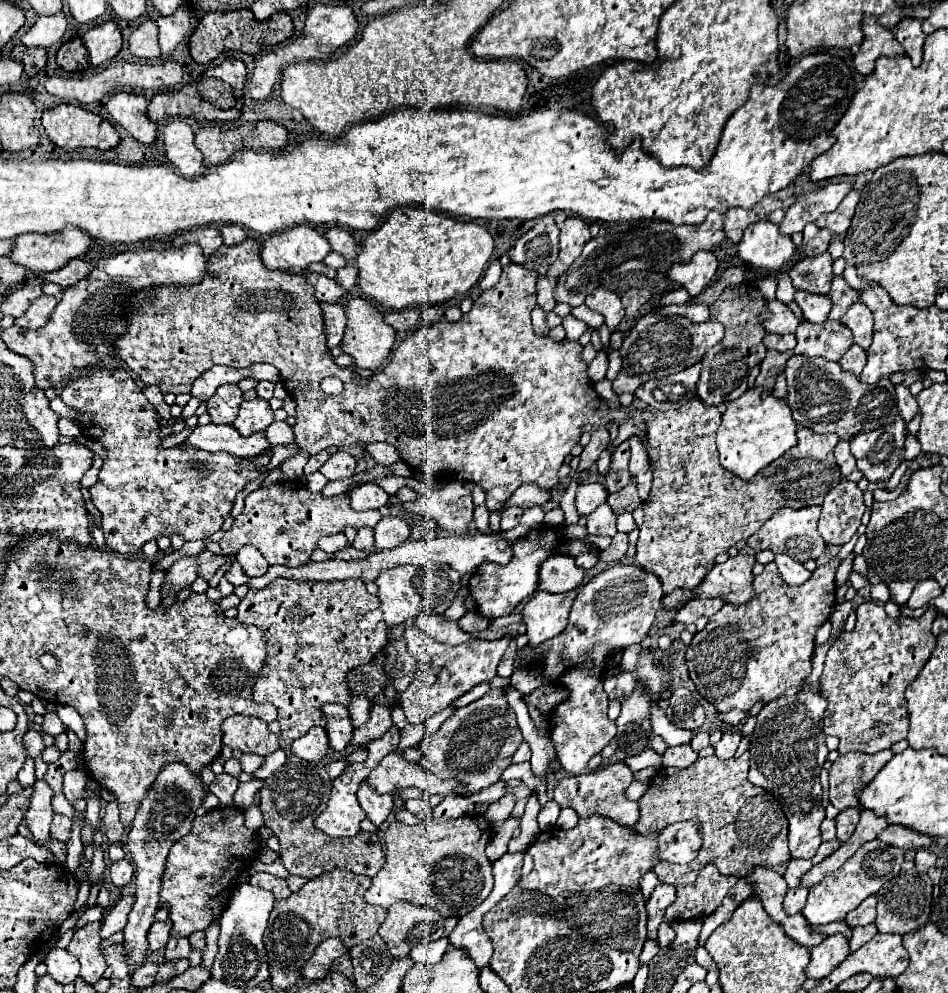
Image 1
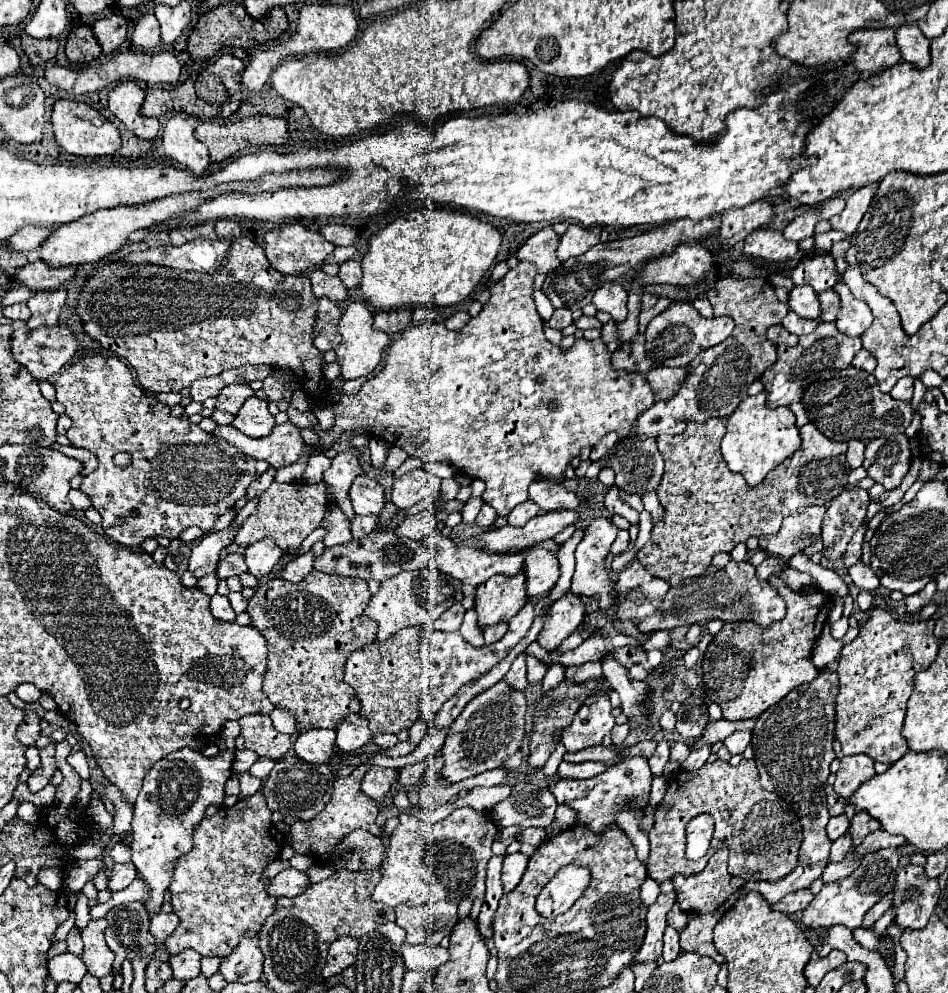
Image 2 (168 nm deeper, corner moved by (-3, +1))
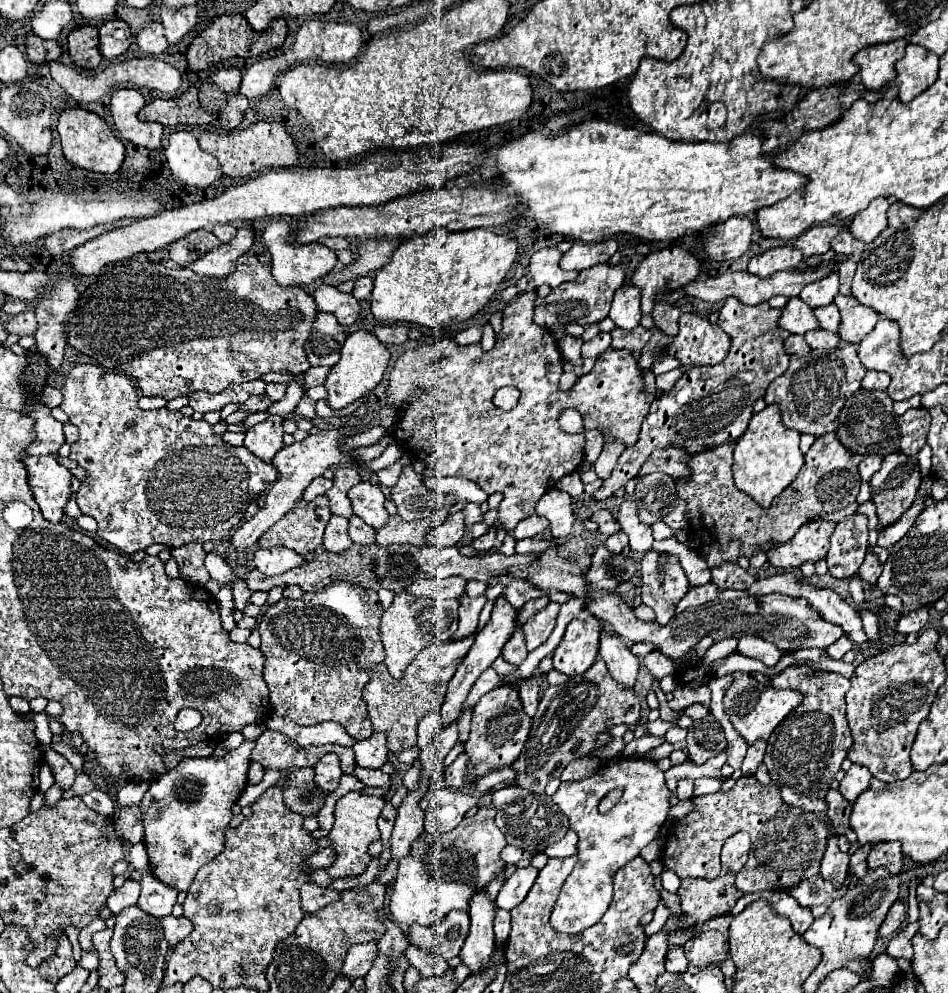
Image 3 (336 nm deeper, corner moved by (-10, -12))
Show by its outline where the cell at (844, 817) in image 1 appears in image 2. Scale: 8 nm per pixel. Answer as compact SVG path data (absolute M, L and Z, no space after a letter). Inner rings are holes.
M857 812L855 818L853 818L853 822L851 822L851 826L849 826L849 832L853 836L853 846L859 846L863 842L863 838L867 834L875 832L875 830L881 830L881 824L875 818L871 818L869 814Z

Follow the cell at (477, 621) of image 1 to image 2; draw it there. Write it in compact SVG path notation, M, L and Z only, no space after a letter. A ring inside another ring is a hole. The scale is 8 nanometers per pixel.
M499 624L499 626L487 626L487 630L483 630L483 636L485 636L485 642L487 644L495 644L499 642L507 632L507 624Z

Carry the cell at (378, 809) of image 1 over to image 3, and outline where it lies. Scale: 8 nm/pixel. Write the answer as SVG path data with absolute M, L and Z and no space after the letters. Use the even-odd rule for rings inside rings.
M356 767L356 771L352 775L358 777L364 785L374 787L374 789L390 789L390 785L392 785L390 775L382 773L380 769L362 769L362 767Z

